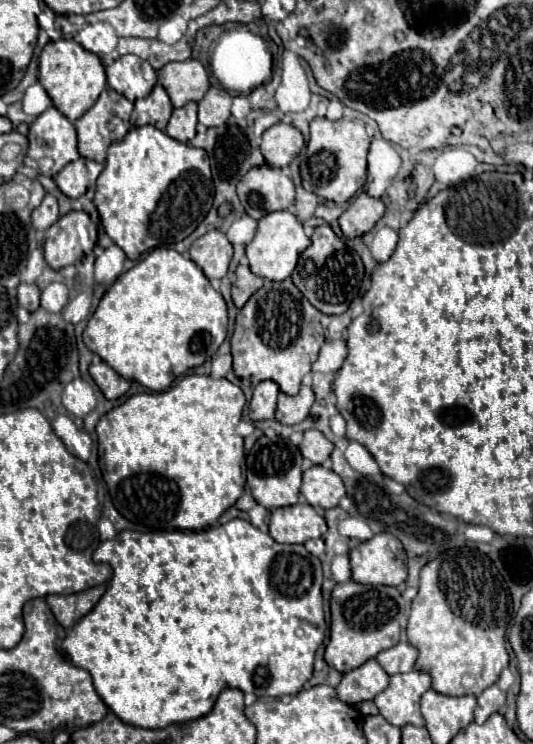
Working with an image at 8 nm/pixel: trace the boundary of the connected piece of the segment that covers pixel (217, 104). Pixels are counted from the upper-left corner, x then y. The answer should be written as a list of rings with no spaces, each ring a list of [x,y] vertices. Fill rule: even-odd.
[[[210,88],[198,102],[198,122],[204,126],[222,126],[230,118],[232,96],[222,88]]]

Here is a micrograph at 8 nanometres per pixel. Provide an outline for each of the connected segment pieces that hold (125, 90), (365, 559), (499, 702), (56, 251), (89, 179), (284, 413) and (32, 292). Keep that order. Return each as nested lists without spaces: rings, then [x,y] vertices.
[[[126,54],[106,68],[106,78],[112,90],[134,102],[150,94],[156,84],[156,70],[146,60]]]
[[[378,532],[350,550],[352,580],[360,584],[398,586],[408,576],[402,542],[390,532]]]
[[[492,684],[478,696],[478,706],[474,710],[474,722],[484,724],[490,714],[498,712],[500,706],[504,706],[504,702],[506,702],[506,692],[502,692],[496,684]]]
[[[68,212],[46,230],[46,264],[52,270],[60,270],[68,264],[74,264],[93,250],[97,240],[97,226],[86,212]]]
[[[78,158],[70,164],[66,164],[58,176],[56,176],[56,186],[60,192],[68,198],[80,198],[84,196],[91,185],[93,185],[104,165],[86,158]]]
[[[302,386],[296,396],[280,394],[276,420],[282,424],[300,424],[308,416],[312,404],[314,404],[314,392],[310,386]]]
[[[20,284],[18,286],[18,304],[24,306],[28,312],[40,308],[40,290],[36,284]]]

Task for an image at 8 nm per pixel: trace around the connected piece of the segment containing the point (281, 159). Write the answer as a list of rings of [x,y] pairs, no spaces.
[[[278,122],[262,134],[260,150],[266,158],[266,164],[274,168],[286,168],[303,146],[304,138],[294,126]]]

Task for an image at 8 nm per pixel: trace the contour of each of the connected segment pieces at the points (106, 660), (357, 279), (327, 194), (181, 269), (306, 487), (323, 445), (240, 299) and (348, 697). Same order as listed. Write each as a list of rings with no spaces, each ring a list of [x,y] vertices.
[[[234,518],[226,524],[212,526],[198,531],[172,530],[132,532],[124,530],[114,540],[102,542],[94,552],[94,562],[104,562],[112,566],[112,580],[102,600],[82,618],[62,642],[62,650],[70,662],[78,668],[86,668],[92,674],[94,688],[104,704],[124,722],[140,728],[166,728],[170,724],[190,722],[206,716],[218,694],[224,688],[240,688],[242,692],[254,692],[258,698],[280,698],[284,694],[296,694],[302,690],[304,682],[312,676],[314,654],[324,640],[326,620],[322,606],[322,566],[302,544],[278,544],[270,534],[260,532],[250,522]]]
[[[328,224],[316,226],[312,234],[312,244],[302,252],[296,274],[292,274],[292,282],[296,288],[308,298],[308,302],[324,314],[342,314],[348,310],[350,302],[358,296],[360,284],[364,278],[364,264],[360,256],[350,250]]]
[[[314,118],[310,122],[310,140],[306,146],[304,160],[300,160],[302,186],[326,200],[344,204],[350,200],[366,182],[366,156],[368,156],[370,136],[364,130],[362,122],[356,120],[336,120]]]
[[[172,245],[152,249],[144,260],[108,286],[82,334],[90,352],[98,354],[122,378],[130,382],[134,380],[152,392],[166,390],[178,376],[204,364],[220,348],[228,334],[228,314],[222,294],[210,286],[204,272],[190,259],[189,250],[180,253]]]
[[[312,466],[302,474],[302,488],[300,494],[310,506],[320,506],[324,510],[336,508],[338,500],[346,494],[342,478],[324,468],[324,466]]]
[[[306,430],[304,432],[304,440],[300,444],[300,452],[312,464],[326,462],[332,450],[334,450],[334,444],[320,430]]]
[[[238,266],[236,270],[236,282],[232,286],[232,300],[236,304],[236,308],[242,308],[246,304],[246,300],[258,290],[262,288],[262,278],[252,274],[248,266]]]
[[[372,658],[372,660],[364,662],[362,666],[344,674],[344,678],[338,686],[338,698],[346,704],[374,700],[374,696],[388,686],[388,678],[390,676]]]

